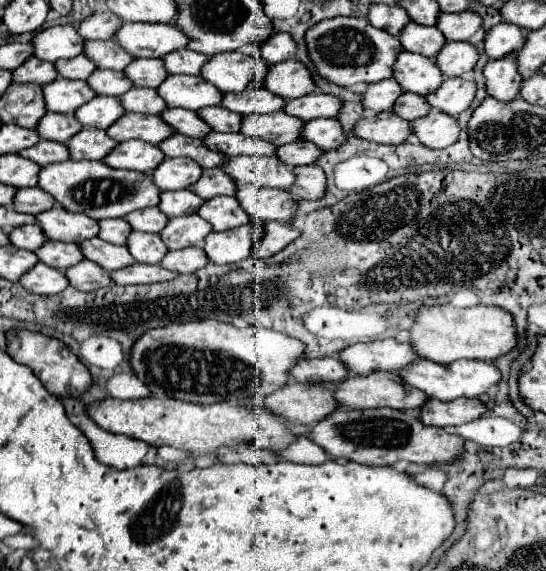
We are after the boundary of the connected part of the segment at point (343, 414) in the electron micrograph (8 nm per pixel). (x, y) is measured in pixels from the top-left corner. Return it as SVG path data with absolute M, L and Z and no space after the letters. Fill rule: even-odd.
M337 409L327 415L323 421L313 425L307 433L307 439L317 443L325 449L333 459L347 459L361 465L395 465L397 461L413 461L413 463L449 463L457 459L463 451L463 437L445 433L441 427L425 427L415 411L397 411L397 409L369 409L369 411L355 411L355 409Z

